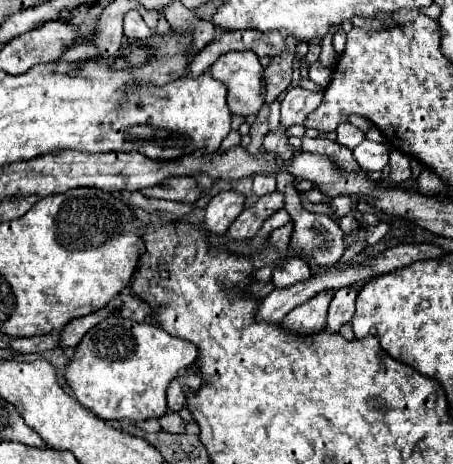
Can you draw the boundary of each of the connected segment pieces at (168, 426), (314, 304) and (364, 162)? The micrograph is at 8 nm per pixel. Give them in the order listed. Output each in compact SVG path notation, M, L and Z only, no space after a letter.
M165 413L163 417L159 417L159 423L167 433L185 433L185 421L179 417L179 413Z
M333 291L317 293L313 299L305 301L303 305L295 307L289 315L285 315L281 325L299 335L309 335L309 333L317 333L325 329L327 309L331 299L333 299Z
M363 141L353 149L353 155L363 171L381 171L385 163L389 163L389 151L385 159L385 145L383 143L373 143L373 141Z

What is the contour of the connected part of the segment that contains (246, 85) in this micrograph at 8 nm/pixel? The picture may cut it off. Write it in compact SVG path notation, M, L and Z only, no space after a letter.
M253 51L223 53L211 67L211 77L227 85L227 105L237 115L257 115L265 103L263 67Z

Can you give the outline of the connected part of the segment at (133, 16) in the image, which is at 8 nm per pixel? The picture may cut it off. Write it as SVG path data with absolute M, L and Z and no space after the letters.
M129 11L124 17L123 34L128 39L145 40L153 35L153 31L145 25L137 11Z

